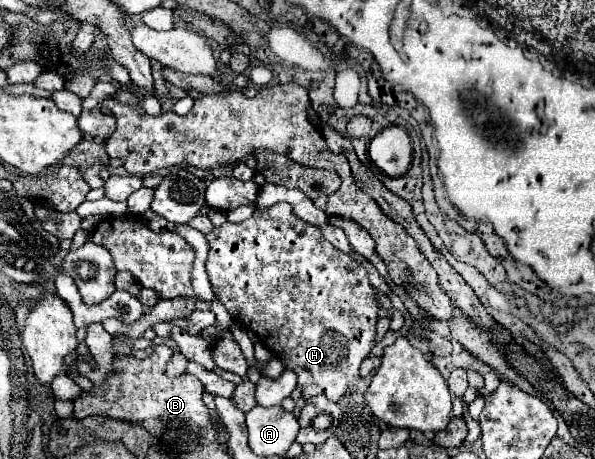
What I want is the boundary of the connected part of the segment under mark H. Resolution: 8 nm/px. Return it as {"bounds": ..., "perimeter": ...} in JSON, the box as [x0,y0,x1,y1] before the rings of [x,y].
{"bounds":[205,203,379,401],"perimeter":[[[287,203],[255,209],[253,217],[243,223],[227,221],[207,235],[207,243],[209,255],[205,269],[213,293],[233,321],[245,331],[253,331],[275,357],[287,361],[287,369],[297,373],[297,385],[303,389],[303,397],[325,395],[331,401],[339,401],[349,389],[349,383],[359,375],[361,361],[375,345],[379,303],[365,269],[335,249],[315,225],[295,217]]]}

